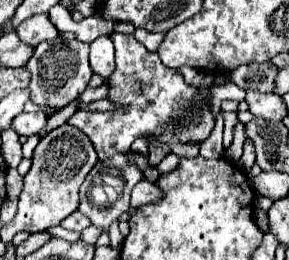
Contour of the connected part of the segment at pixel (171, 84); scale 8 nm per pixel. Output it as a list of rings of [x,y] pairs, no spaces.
[[[111,33],[115,43],[117,67],[107,79],[111,85],[109,99],[119,105],[115,111],[77,111],[67,123],[79,127],[93,143],[99,161],[117,153],[127,153],[135,137],[155,135],[161,143],[199,143],[205,141],[213,129],[215,117],[209,107],[209,89],[197,89],[183,81],[183,77],[157,59],[157,53],[147,51],[133,35]]]

